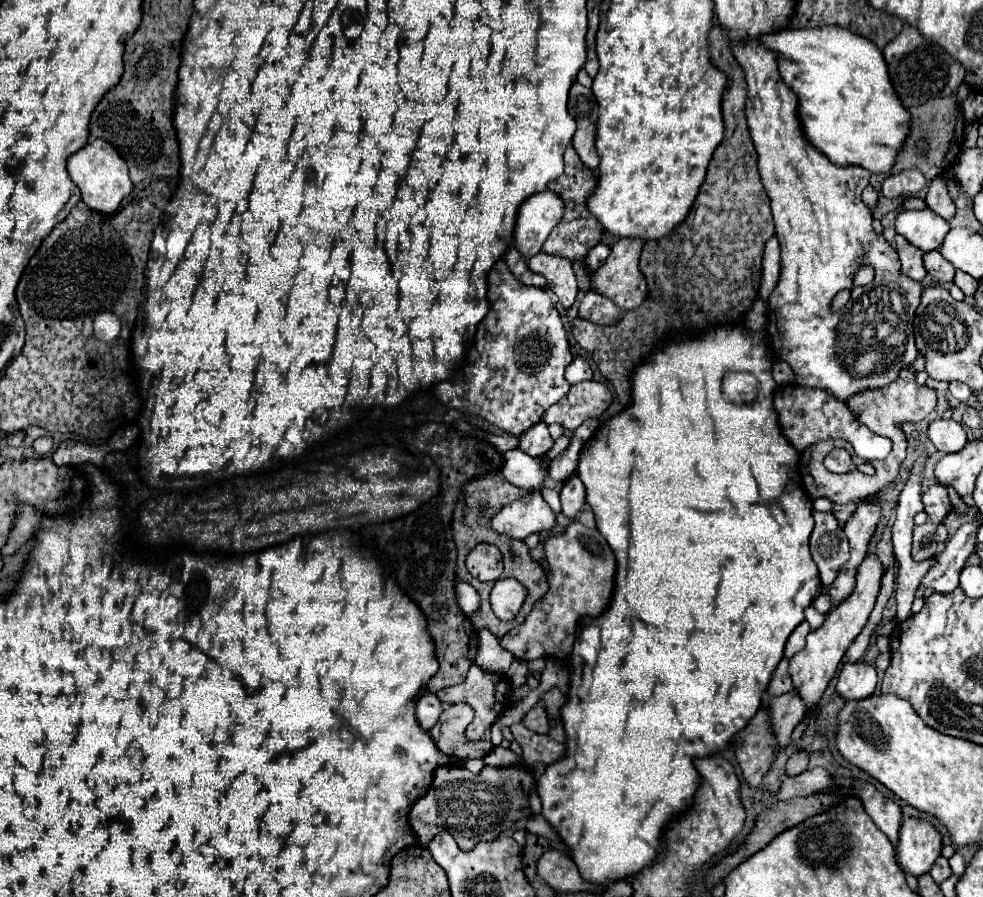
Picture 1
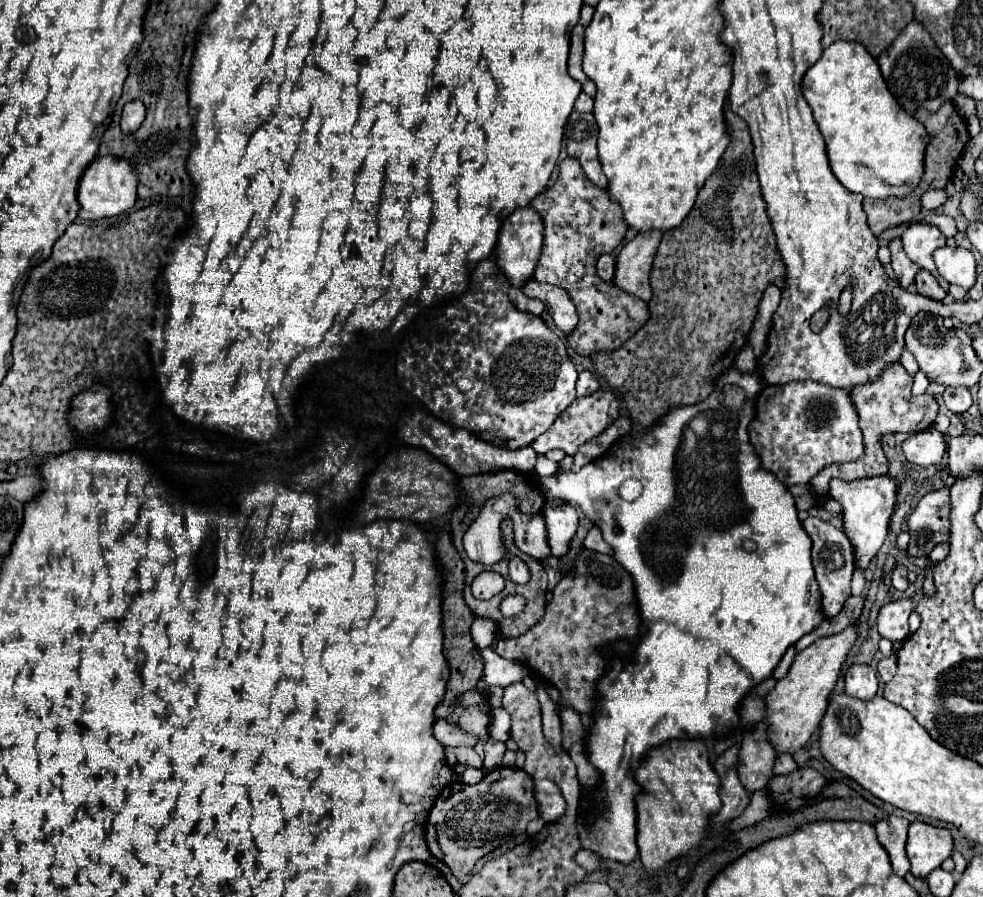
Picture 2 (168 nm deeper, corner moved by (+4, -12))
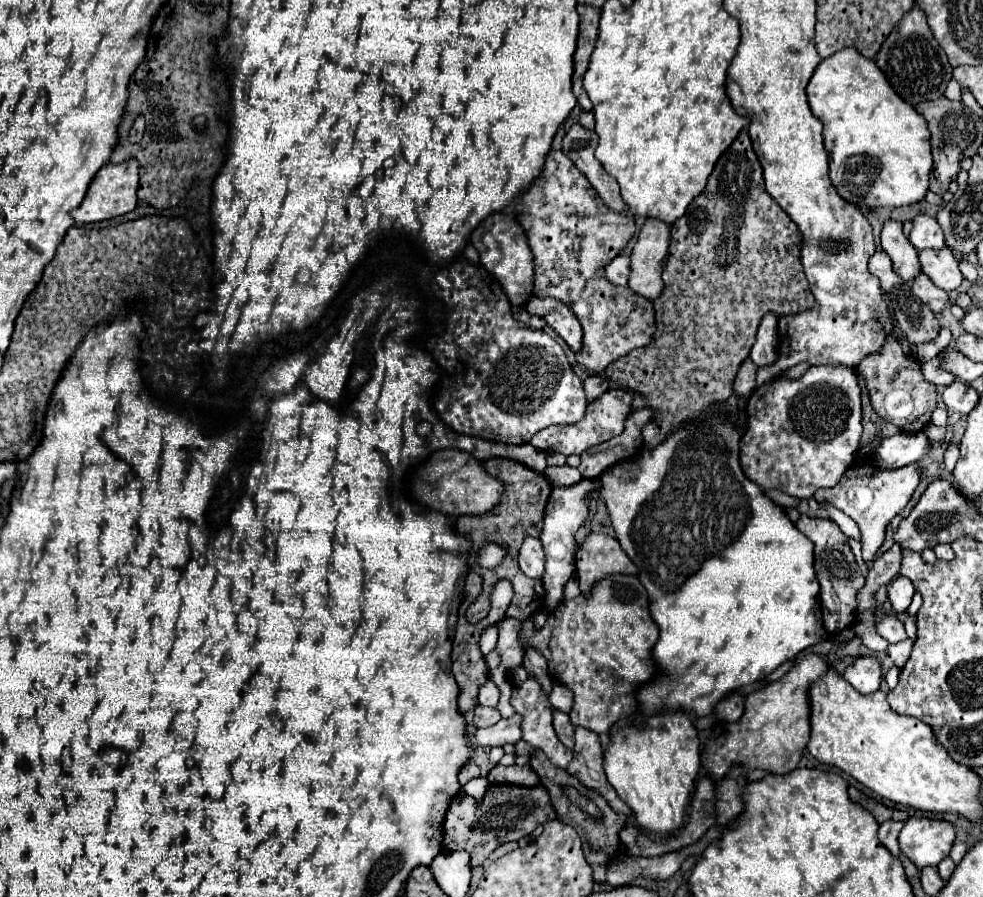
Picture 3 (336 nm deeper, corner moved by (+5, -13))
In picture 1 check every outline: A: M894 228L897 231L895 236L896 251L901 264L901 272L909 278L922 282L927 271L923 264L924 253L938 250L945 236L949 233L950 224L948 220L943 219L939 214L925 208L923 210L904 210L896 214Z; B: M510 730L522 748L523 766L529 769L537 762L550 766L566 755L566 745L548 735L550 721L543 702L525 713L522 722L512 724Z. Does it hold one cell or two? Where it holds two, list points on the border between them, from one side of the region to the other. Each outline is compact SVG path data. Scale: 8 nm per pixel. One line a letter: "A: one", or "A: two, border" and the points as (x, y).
A: two, border (897, 234), (902, 235), (923, 253)
B: two, border (521, 722), (538, 733), (547, 735)

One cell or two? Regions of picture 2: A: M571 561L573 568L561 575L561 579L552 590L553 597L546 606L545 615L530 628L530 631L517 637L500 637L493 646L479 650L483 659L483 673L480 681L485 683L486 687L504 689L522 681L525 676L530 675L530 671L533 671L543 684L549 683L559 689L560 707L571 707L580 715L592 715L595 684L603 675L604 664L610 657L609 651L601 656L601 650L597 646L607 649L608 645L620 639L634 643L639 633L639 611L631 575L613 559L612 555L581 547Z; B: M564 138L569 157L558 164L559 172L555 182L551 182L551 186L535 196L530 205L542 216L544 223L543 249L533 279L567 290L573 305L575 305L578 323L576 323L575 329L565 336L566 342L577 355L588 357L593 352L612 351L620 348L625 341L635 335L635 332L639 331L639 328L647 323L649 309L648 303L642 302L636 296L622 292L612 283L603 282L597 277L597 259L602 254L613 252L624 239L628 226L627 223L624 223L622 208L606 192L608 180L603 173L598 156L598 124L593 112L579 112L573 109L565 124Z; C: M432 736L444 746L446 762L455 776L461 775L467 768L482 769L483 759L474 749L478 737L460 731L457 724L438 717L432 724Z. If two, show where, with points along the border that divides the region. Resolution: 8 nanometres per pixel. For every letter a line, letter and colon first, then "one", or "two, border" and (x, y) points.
A: two, border (493, 646), (493, 649), (501, 656), (521, 662), (529, 671)
B: two, border (569, 157), (574, 157), (577, 160), (582, 167), (582, 172), (593, 183), (605, 189)
C: two, border (444, 747), (447, 745), (473, 747)

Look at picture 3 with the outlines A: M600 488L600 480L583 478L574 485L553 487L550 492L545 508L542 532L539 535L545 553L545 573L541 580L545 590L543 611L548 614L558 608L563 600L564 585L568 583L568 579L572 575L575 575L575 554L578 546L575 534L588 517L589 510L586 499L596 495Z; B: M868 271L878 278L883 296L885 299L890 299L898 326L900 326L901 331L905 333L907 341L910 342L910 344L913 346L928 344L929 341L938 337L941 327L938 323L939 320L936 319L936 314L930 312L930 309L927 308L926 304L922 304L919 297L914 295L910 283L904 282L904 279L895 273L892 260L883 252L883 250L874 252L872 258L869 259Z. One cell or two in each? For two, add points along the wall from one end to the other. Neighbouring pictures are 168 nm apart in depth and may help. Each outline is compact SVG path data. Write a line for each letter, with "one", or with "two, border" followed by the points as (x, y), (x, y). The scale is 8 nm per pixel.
A: one
B: one

